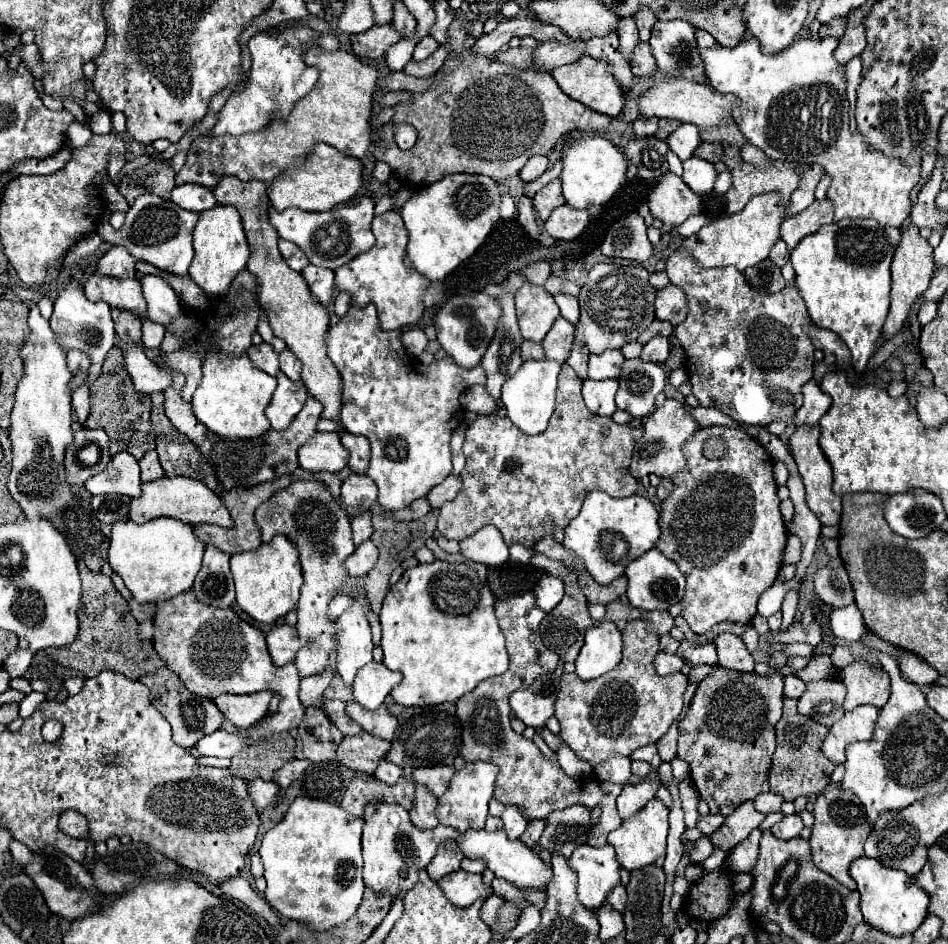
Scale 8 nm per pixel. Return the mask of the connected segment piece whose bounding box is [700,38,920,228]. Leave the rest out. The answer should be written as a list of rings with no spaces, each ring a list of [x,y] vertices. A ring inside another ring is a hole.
[[[756,38],[742,40],[736,48],[712,46],[700,50],[704,62],[706,84],[720,94],[732,94],[740,102],[732,108],[732,118],[738,124],[744,138],[762,148],[772,160],[790,160],[804,164],[820,164],[824,174],[830,176],[830,188],[826,198],[834,202],[834,220],[842,218],[872,218],[880,226],[902,228],[910,216],[912,200],[910,192],[920,180],[920,164],[906,164],[894,156],[886,156],[882,150],[872,148],[862,134],[850,132],[850,106],[846,100],[844,66],[832,58],[838,40],[796,40],[778,54],[762,54]]]

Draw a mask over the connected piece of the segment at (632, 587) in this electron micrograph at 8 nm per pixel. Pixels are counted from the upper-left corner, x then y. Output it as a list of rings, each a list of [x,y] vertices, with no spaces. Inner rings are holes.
[[[652,548],[650,552],[632,560],[626,566],[626,578],[628,578],[626,596],[634,608],[648,610],[648,612],[668,610],[672,604],[682,600],[684,576],[682,576],[682,572],[678,572],[678,566],[672,560],[668,560],[666,556],[662,556],[662,552],[658,552],[656,548]]]

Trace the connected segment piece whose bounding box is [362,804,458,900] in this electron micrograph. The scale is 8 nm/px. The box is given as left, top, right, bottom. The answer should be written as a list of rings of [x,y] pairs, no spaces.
[[[372,804],[372,806],[366,806],[366,812],[364,812],[364,834],[362,834],[362,858],[364,858],[364,884],[366,888],[374,890],[374,892],[380,892],[380,894],[392,894],[392,900],[394,900],[394,894],[400,894],[400,892],[408,892],[416,882],[418,882],[418,874],[422,870],[426,870],[426,866],[430,864],[430,860],[434,858],[434,852],[438,848],[440,842],[444,840],[450,840],[450,838],[456,838],[458,836],[458,830],[456,828],[446,828],[446,826],[436,826],[432,830],[420,830],[416,828],[412,822],[410,822],[410,816],[408,812],[402,808],[402,806],[396,806],[396,804]]]

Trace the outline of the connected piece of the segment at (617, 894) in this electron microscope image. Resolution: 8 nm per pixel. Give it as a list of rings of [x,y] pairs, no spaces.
[[[622,884],[616,886],[616,888],[610,892],[610,896],[606,898],[606,902],[608,902],[616,912],[624,914],[624,912],[626,912],[626,888],[624,888]]]

